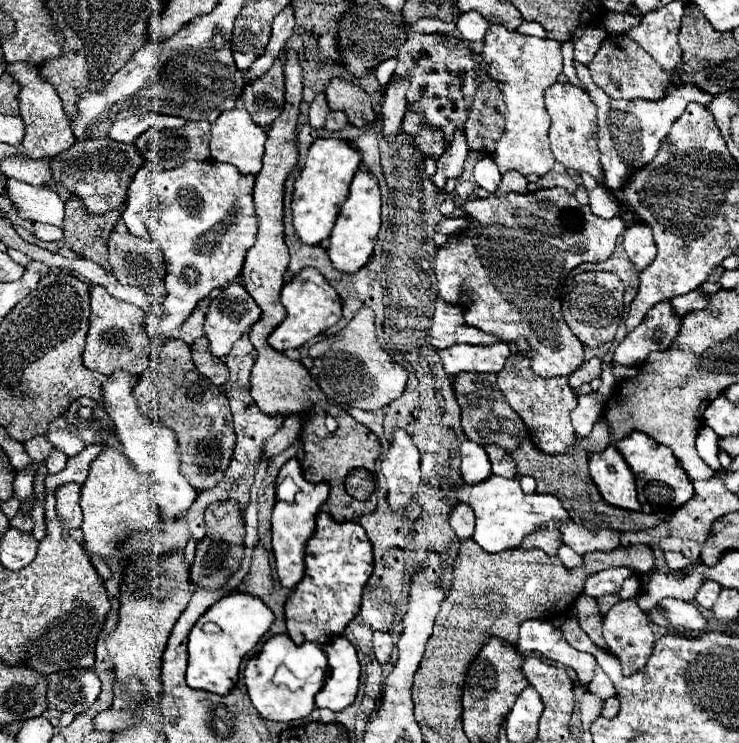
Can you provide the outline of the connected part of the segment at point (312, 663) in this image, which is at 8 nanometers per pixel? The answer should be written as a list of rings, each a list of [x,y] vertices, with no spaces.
[[[274,635],[264,643],[262,653],[246,663],[244,679],[250,701],[264,719],[270,721],[304,719],[314,711],[314,695],[322,689],[326,667],[328,659],[320,645],[316,643],[294,645],[288,635]]]

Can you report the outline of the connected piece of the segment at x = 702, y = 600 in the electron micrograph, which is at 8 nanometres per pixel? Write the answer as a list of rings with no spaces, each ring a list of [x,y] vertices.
[[[704,581],[702,587],[700,587],[698,593],[696,593],[696,603],[698,603],[700,607],[704,607],[704,609],[712,609],[712,605],[714,605],[716,599],[718,599],[720,589],[722,589],[722,587],[720,587],[718,583],[714,583],[714,581]]]

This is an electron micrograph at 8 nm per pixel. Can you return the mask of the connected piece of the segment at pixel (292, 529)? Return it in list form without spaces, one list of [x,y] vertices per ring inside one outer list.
[[[290,459],[284,463],[284,467],[278,473],[278,481],[284,477],[292,477],[294,483],[300,487],[300,493],[296,493],[294,505],[278,501],[272,513],[272,547],[274,547],[274,557],[276,557],[276,573],[280,577],[280,583],[284,587],[296,587],[302,577],[304,577],[304,549],[308,539],[314,535],[316,527],[316,513],[320,511],[320,505],[328,499],[328,483],[310,483],[304,479],[304,471],[300,465],[300,459]]]

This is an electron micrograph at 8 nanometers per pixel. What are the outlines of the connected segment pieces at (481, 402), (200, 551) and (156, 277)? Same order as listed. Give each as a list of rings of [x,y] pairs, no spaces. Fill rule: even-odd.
[[[462,373],[454,379],[454,395],[462,409],[462,427],[470,441],[478,445],[498,445],[508,453],[514,453],[518,445],[528,437],[526,425],[518,413],[508,405],[504,393],[496,385],[494,373]]]
[[[224,501],[224,503],[212,503],[204,513],[204,521],[206,521],[206,535],[196,547],[196,559],[190,569],[190,579],[204,589],[218,589],[228,581],[228,577],[234,571],[238,571],[242,563],[244,517],[236,501]]]
[[[112,231],[108,237],[108,261],[112,265],[112,273],[114,277],[122,283],[122,285],[132,285],[132,287],[142,287],[146,293],[154,295],[154,297],[164,297],[166,289],[164,289],[164,275],[166,275],[166,267],[164,267],[164,259],[162,259],[162,251],[158,251],[158,247],[154,247],[152,241],[144,241],[140,237],[134,237],[132,233],[118,233]]]

